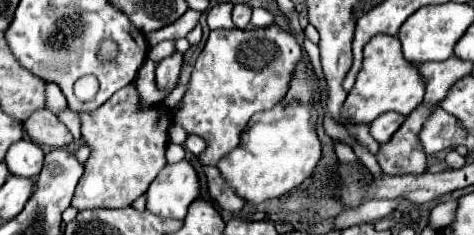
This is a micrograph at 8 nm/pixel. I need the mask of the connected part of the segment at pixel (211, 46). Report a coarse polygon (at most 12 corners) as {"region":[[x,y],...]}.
{"region":[[211,31],[175,123],[215,165],[283,99],[301,45]]}

